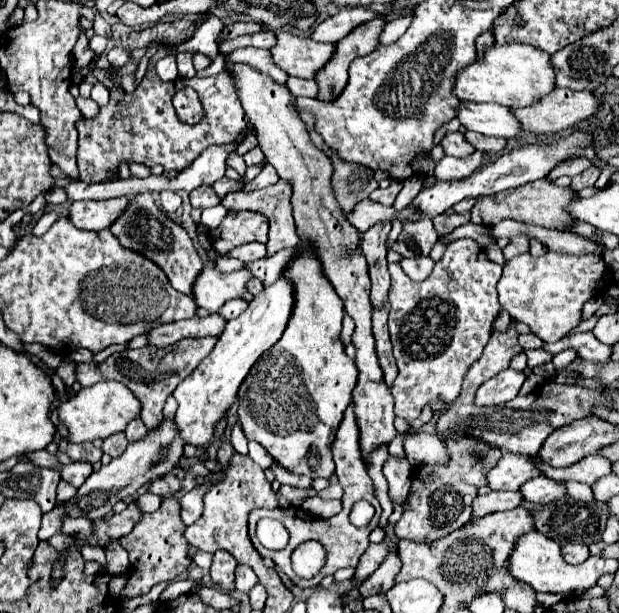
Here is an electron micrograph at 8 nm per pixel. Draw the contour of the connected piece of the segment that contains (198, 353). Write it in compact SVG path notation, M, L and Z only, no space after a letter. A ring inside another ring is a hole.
M186 338L186 340L180 340L174 350L166 350L164 356L160 358L158 366L150 372L150 370L144 370L140 368L140 350L124 350L124 352L116 352L112 356L108 356L104 362L96 364L96 362L88 362L88 364L78 364L76 366L76 380L80 382L80 386L92 386L96 382L102 382L102 380L116 380L116 382L122 382L142 404L142 410L140 410L140 420L146 424L146 428L156 428L164 414L162 414L162 408L166 404L166 398L174 392L174 388L188 376L192 374L192 370L200 364L202 358L206 358L212 348L216 346L216 338Z

